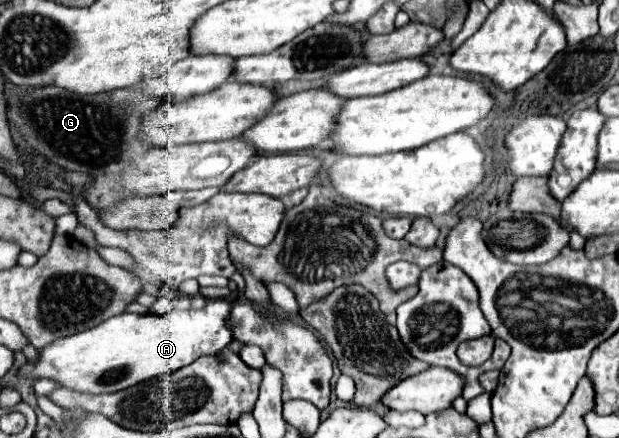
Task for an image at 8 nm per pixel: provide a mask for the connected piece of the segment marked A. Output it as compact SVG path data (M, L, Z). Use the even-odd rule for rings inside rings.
M208 300L200 310L172 310L166 316L158 314L118 314L98 324L96 328L58 338L44 350L40 350L38 362L28 362L22 368L22 376L52 378L54 382L88 394L118 392L138 382L170 374L188 366L200 356L220 352L232 342L232 330L228 326L232 302Z

